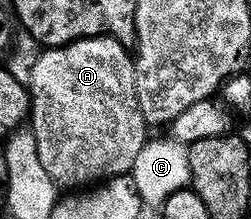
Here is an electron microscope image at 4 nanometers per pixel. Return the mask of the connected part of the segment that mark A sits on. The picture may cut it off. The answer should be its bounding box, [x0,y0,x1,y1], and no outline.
[28,36,148,190]

